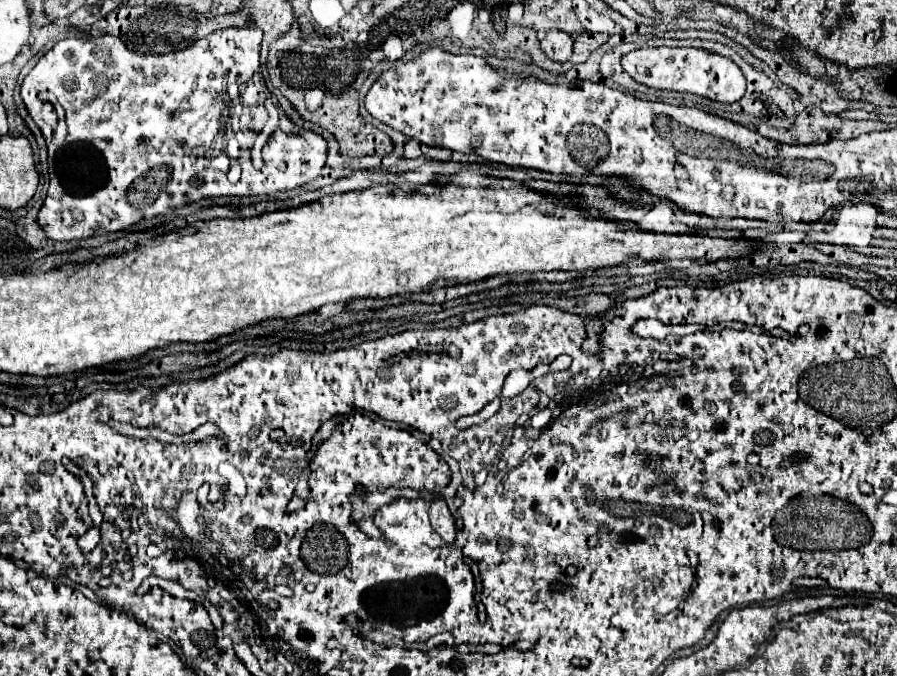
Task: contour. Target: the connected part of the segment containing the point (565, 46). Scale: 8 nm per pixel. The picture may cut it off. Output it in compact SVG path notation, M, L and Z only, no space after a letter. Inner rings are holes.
M552 29L546 33L546 37L540 41L544 53L550 57L550 59L556 59L556 61L568 61L570 55L572 55L572 45L574 45L574 39L572 35L564 33L564 31L558 31L558 29Z

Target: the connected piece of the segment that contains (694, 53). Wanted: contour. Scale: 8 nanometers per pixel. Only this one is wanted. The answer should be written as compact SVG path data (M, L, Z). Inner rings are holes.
M656 47L656 49L636 49L622 57L624 71L642 85L654 89L686 91L708 97L720 103L734 103L742 99L746 91L746 77L742 69L724 55L706 51L706 49L688 49L688 47Z

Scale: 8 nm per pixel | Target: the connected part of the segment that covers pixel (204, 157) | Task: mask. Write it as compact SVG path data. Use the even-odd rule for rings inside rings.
M226 27L182 51L162 55L138 55L114 35L102 35L98 39L70 37L58 41L24 77L20 87L22 101L34 123L42 127L42 135L48 143L50 189L38 213L38 223L46 237L52 241L84 239L98 233L128 229L140 219L152 219L168 209L204 197L270 195L314 181L326 165L328 141L322 135L296 125L286 113L280 115L278 129L262 149L264 167L254 169L250 159L256 135L250 133L244 123L244 93L252 93L252 79L260 73L260 43L262 29L258 27ZM40 91L54 93L66 111L68 135L64 147L52 143L58 117L52 103L40 99ZM232 115L238 115L236 123L232 123ZM236 139L238 155L228 155L228 149Z

